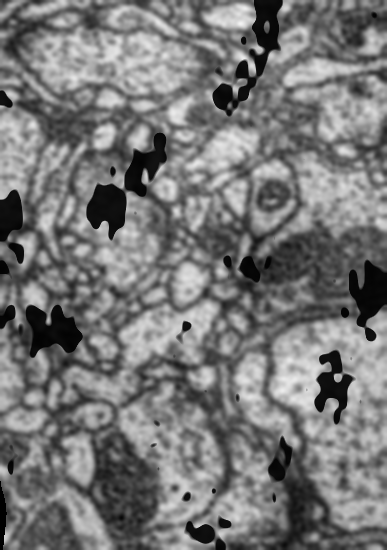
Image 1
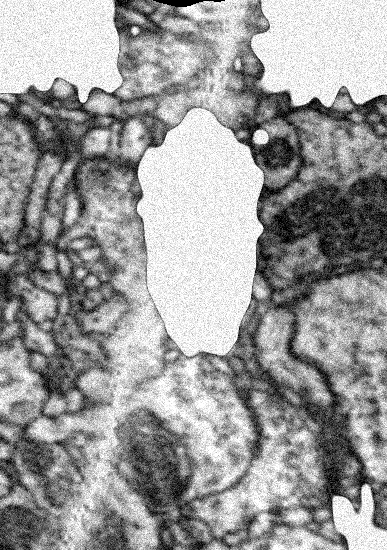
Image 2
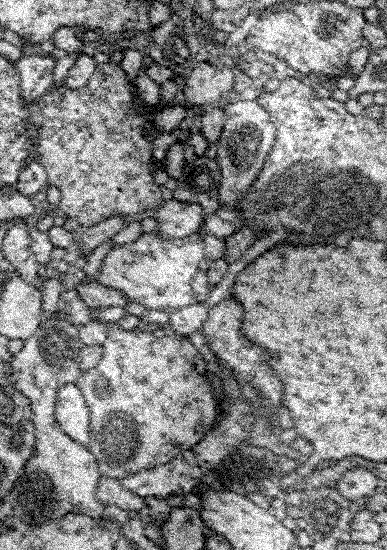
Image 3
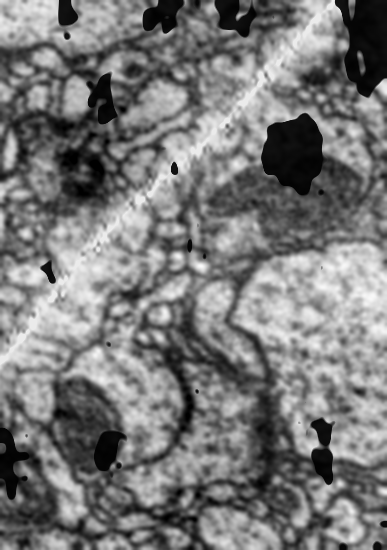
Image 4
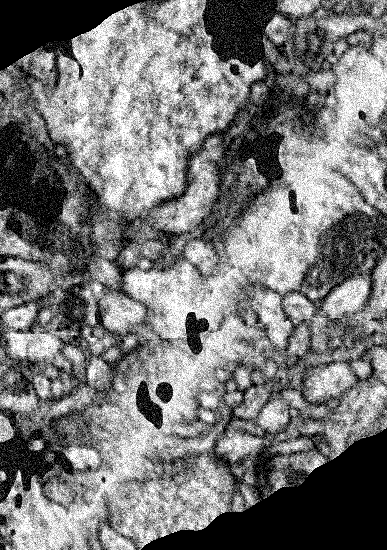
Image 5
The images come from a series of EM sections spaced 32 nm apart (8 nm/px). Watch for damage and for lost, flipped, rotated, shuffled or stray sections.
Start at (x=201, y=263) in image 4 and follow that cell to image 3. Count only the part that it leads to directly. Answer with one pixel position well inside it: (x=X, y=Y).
(x=214, y=248)

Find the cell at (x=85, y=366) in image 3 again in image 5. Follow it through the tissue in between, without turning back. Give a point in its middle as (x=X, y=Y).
(x=299, y=308)

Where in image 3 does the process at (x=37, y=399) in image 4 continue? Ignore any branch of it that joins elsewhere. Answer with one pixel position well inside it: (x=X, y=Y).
(x=72, y=414)

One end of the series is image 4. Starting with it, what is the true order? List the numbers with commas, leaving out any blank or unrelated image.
4, 2, 1, 5, 3

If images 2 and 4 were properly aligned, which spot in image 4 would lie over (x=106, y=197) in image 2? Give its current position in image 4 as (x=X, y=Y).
(x=45, y=150)

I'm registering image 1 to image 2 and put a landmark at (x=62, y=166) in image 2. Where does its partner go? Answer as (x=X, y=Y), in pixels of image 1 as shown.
(x=65, y=160)

